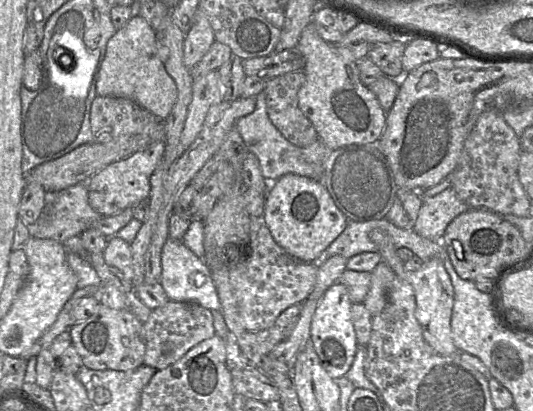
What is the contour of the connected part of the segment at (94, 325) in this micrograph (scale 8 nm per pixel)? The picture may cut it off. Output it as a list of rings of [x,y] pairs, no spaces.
[[[101,302],[87,319],[69,329],[71,341],[84,366],[93,370],[134,370],[143,363],[146,345],[143,323],[128,309],[111,309]]]

